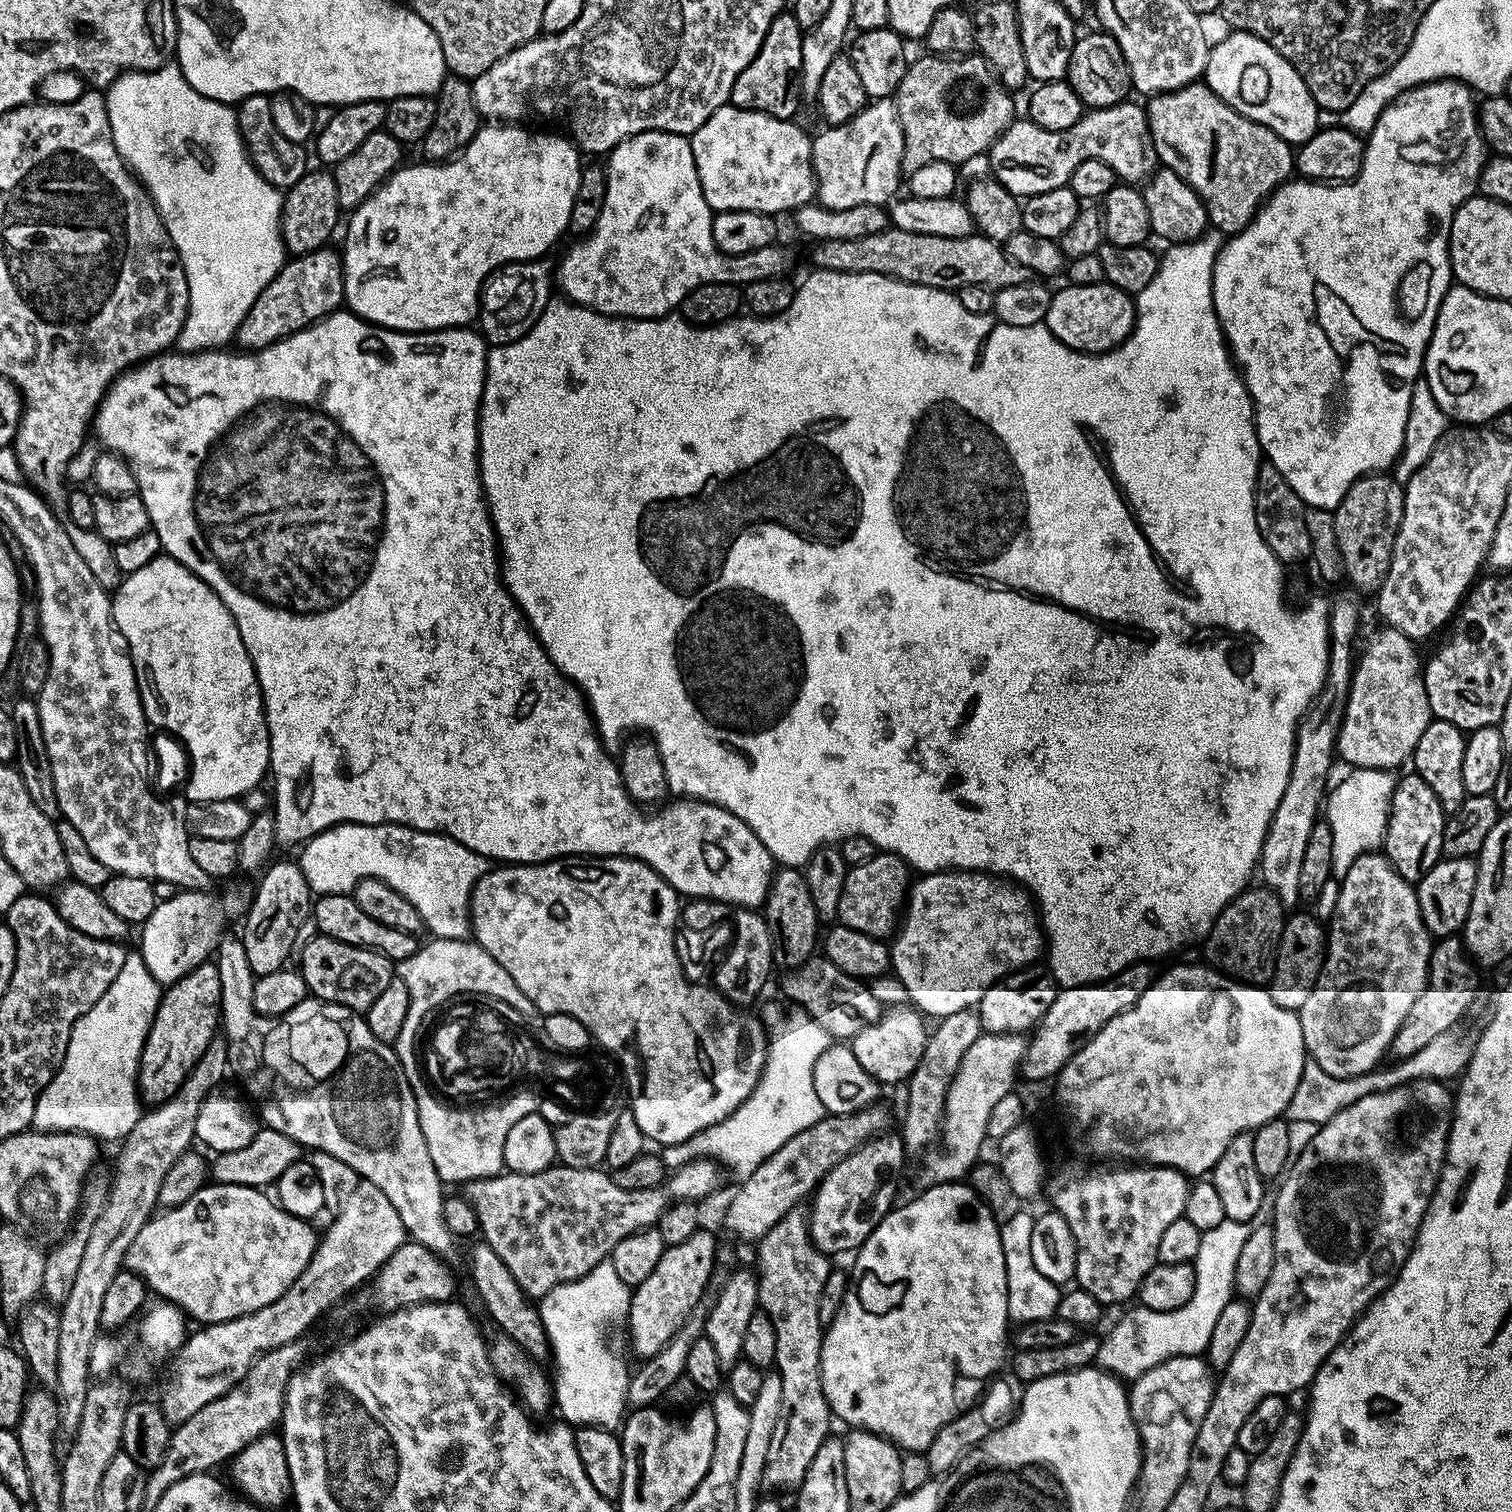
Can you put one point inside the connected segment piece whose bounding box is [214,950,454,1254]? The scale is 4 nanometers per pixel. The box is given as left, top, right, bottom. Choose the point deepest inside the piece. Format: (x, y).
(318, 1075)

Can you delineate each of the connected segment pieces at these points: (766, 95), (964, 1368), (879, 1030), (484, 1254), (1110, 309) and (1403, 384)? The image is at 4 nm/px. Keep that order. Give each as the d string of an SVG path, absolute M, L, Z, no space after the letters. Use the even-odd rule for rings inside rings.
M785 10L776 16L774 22L770 22L770 30L762 42L759 54L750 62L750 66L746 66L746 70L742 70L742 74L738 74L734 82L731 107L765 112L779 120L792 120L802 105L800 71L803 38L804 32L791 11Z
M953 1182L950 1184L934 1184L923 1189L924 1193L921 1196L916 1196L913 1200L908 1200L904 1205L901 1203L899 1206L893 1207L892 1211L887 1212L882 1218L882 1222L878 1222L878 1226L866 1238L866 1242L861 1244L858 1251L855 1253L852 1268L850 1267L850 1279L848 1282L848 1289L844 1295L842 1306L838 1310L838 1314L833 1318L832 1323L827 1325L824 1330L824 1341L822 1342L822 1350L820 1351L820 1373L822 1374L822 1390L826 1394L826 1402L829 1408L832 1409L832 1415L837 1421L845 1420L849 1425L847 1426L852 1430L863 1430L866 1432L873 1432L875 1436L883 1436L885 1440L895 1444L897 1448L904 1452L922 1452L927 1453L930 1442L934 1442L934 1434L938 1434L938 1430L942 1430L942 1426L946 1422L950 1422L952 1417L957 1415L958 1407L956 1408L956 1368L964 1376L969 1376L972 1380L984 1380L995 1377L996 1372L1000 1367L1005 1367L1006 1353L1008 1348L1008 1327L1010 1321L1008 1318L1008 1283L1006 1282L1006 1262L1002 1254L1002 1242L1000 1241L1000 1225L992 1216L992 1211L980 1201L978 1195L972 1185L967 1182Z
M915 1007L892 1008L883 1013L880 1019L872 1024L865 1024L864 1029L853 1036L850 1047L854 1058L862 1065L862 1070L870 1074L881 1086L887 1084L903 1085L909 1076L914 1074L918 1062L922 1062L926 1050L930 1028L927 1028L925 1017Z
M480 1242L476 1248L476 1261L472 1264L472 1284L476 1287L476 1292L480 1295L480 1300L484 1303L484 1308L488 1311L488 1316L497 1324L499 1331L517 1344L524 1353L537 1362L547 1361L550 1356L550 1345L548 1335L544 1329L544 1316L535 1308L533 1301L514 1282L510 1270L494 1254L494 1250L486 1242Z
M1065 283L1056 293L1051 293L1044 309L1044 327L1058 338L1070 350L1086 352L1089 356L1097 356L1099 352L1114 350L1131 335L1136 322L1136 302L1129 293L1118 290L1118 286L1110 283L1095 284L1094 286L1078 286L1077 284Z
M1408 94L1403 98L1396 98L1392 105L1381 114L1376 120L1376 137L1367 141L1364 149L1364 161L1360 167L1360 172L1353 180L1343 182L1321 182L1319 180L1306 180L1303 178L1289 178L1283 184L1277 186L1272 195L1264 201L1262 207L1257 211L1256 216L1240 232L1233 232L1225 239L1220 253L1217 255L1213 266L1213 304L1217 317L1220 319L1221 330L1224 332L1224 338L1228 341L1229 353L1240 373L1244 378L1244 385L1252 396L1252 407L1256 418L1256 436L1260 440L1260 451L1266 457L1267 463L1273 464L1294 486L1294 494L1304 500L1308 508L1327 508L1335 510L1342 502L1346 490L1355 480L1360 479L1365 474L1380 474L1385 470L1391 469L1396 463L1402 446L1404 445L1404 431L1406 430L1406 418L1410 414L1410 398L1414 394L1416 381L1421 379L1424 366L1424 355L1428 349L1428 339L1432 336L1436 315L1440 309L1440 303L1448 289L1454 283L1452 274L1452 263L1448 253L1448 243L1450 242L1450 226L1454 222L1454 214L1462 202L1466 202L1471 196L1477 195L1480 182L1480 171L1484 168L1484 161L1489 159L1490 152L1484 143L1484 136L1480 133L1478 123L1478 108L1475 103L1471 104L1464 96L1420 96L1424 94Z

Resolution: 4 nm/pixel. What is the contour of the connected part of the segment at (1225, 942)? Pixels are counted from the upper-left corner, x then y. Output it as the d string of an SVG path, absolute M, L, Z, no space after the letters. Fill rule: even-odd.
M1249 886L1238 893L1207 929L1204 956L1209 965L1242 984L1268 986L1286 921L1286 909L1269 888Z

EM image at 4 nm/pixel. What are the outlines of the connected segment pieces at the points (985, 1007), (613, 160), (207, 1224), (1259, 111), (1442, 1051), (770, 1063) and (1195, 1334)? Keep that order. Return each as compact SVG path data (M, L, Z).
M1047 966L1017 968L1003 980L992 984L984 991L978 1005L980 1024L985 1033L994 1035L1028 1034L1040 1023L1040 1019L1050 1010L1058 985Z
M639 132L627 136L607 153L605 180L607 190L599 220L564 257L558 268L558 288L571 303L593 308L605 318L622 316L637 320L655 320L675 313L684 299L703 284L734 284L775 280L783 277L792 264L792 256L779 243L746 254L727 256L714 242L710 209L698 182L698 170L692 142L678 132Z
M215 1182L206 1183L204 1187L198 1189L192 1198L187 1199L182 1205L153 1215L152 1219L146 1222L146 1226L142 1226L142 1230L138 1230L138 1238L134 1238L134 1242L130 1242L130 1250L126 1250L124 1255L124 1268L141 1276L149 1289L155 1295L156 1292L160 1295L157 1297L161 1301L175 1304L181 1312L187 1314L191 1319L193 1316L194 1319L200 1320L196 1322L204 1326L221 1324L227 1320L238 1318L242 1314L250 1314L254 1310L262 1310L262 1306L270 1306L270 1302L282 1298L282 1294L296 1281L298 1274L302 1274L302 1270L306 1270L310 1258L316 1252L318 1232L316 1236L315 1230L308 1225L311 1223L307 1219L291 1216L290 1213L280 1207L279 1203L271 1195L268 1197L268 1194L267 1191L251 1188L250 1186L234 1186L233 1184L218 1184Z
M1235 30L1227 34L1225 40L1211 45L1203 83L1235 112L1274 130L1274 134L1281 136L1287 144L1306 143L1318 130L1318 109L1298 70L1294 70L1294 66L1290 66L1290 62L1262 38Z
M1453 1030L1438 1035L1433 1041L1410 1058L1393 1063L1390 1068L1376 1068L1352 1078L1336 1078L1324 1072L1311 1058L1305 1059L1302 1078L1299 1080L1298 1090L1288 1103L1285 1115L1289 1121L1319 1126L1327 1122L1334 1114L1341 1112L1346 1106L1352 1105L1360 1098L1368 1097L1372 1093L1385 1092L1400 1085L1411 1083L1419 1079L1451 1080L1459 1077L1468 1067L1469 1058L1475 1048L1473 1039L1459 1031Z
M795 1006L784 1007L788 1008L759 1009L760 1023L767 1033L768 1053L760 1080L753 1092L724 1121L694 1134L681 1144L667 1145L662 1152L665 1169L675 1170L692 1160L707 1158L719 1162L727 1171L729 1168L737 1178L749 1176L754 1174L754 1170L758 1170L758 1166L762 1166L762 1162L766 1162L766 1158L770 1158L770 1154L774 1154L774 1150L778 1150L778 1146L782 1146L782 1142L790 1142L790 1138L806 1130L806 1126L814 1126L814 1122L826 1115L814 1090L814 1062L818 1062L818 1054L822 1054L826 1046L826 1033L822 1026L818 1026L818 1022L809 1020L806 1010Z
M1225 1218L1214 1230L1201 1232L1202 1246L1198 1246L1194 1261L1196 1285L1190 1302L1169 1312L1129 1307L1129 1312L1108 1333L1103 1333L1096 1364L1121 1381L1131 1382L1170 1358L1201 1355L1208 1347L1218 1314L1234 1299L1234 1266L1238 1266L1238 1254L1246 1243L1248 1230L1248 1224Z

